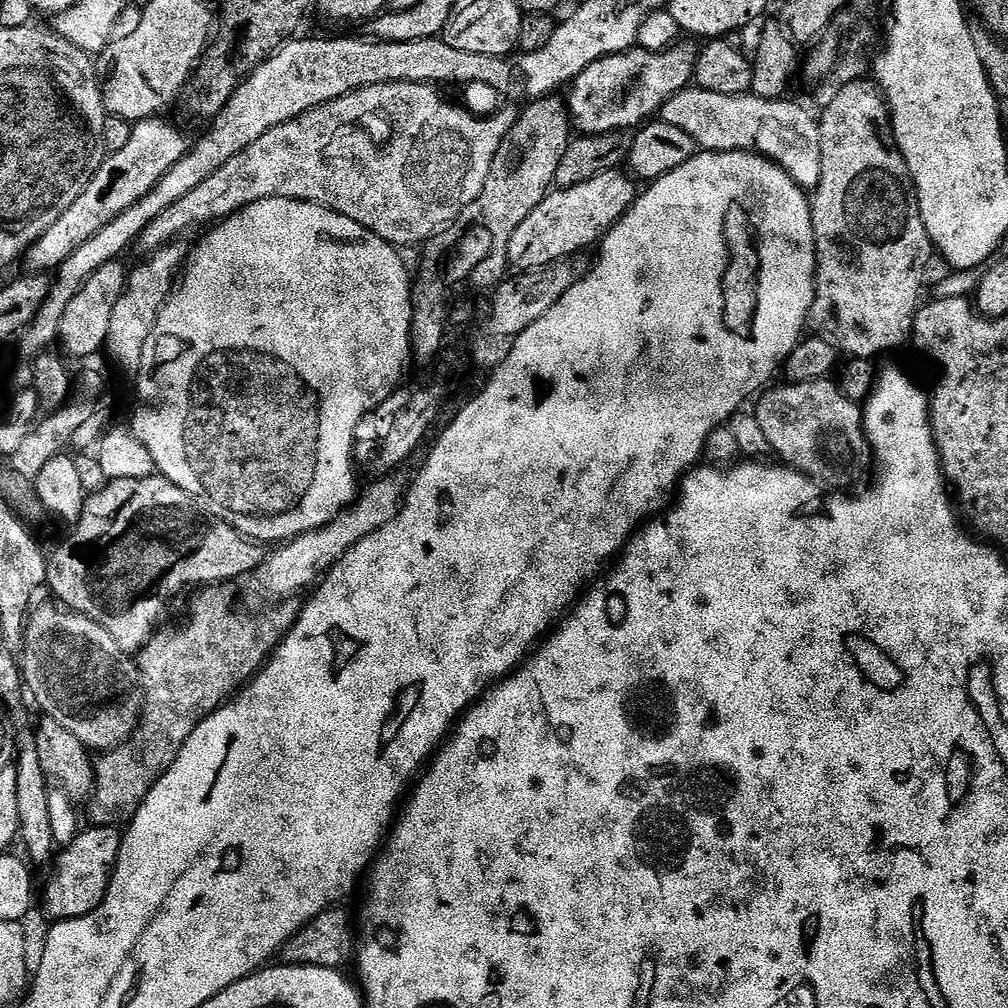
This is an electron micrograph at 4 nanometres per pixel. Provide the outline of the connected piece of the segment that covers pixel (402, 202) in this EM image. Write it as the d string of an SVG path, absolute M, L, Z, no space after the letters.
M430 84L366 86L354 90L337 100L326 102L282 126L274 126L274 130L262 134L262 138L258 138L258 142L254 142L246 150L242 150L242 154L230 158L230 162L226 162L226 166L222 166L222 170L214 170L214 174L210 174L210 178L206 178L206 182L202 182L197 188L190 190L190 194L186 194L186 198L178 198L178 202L174 202L170 206L170 210L162 210L162 214L158 214L158 218L154 218L154 222L150 222L150 226L146 226L146 230L142 230L138 248L141 248L144 254L154 253L165 244L179 241L183 237L180 235L183 232L190 231L191 228L200 228L203 224L208 224L207 226L215 225L221 220L227 220L235 212L239 212L241 208L250 206L259 200L269 200L270 198L305 200L311 204L321 204L323 208L329 208L354 222L358 222L358 226L370 230L375 236L382 238L386 243L393 246L401 246L400 244L423 245L431 240L433 236L441 235L448 225L454 223L460 217L462 210L466 210L466 206L470 206L478 198L478 194L482 194L482 186L490 174L490 166L498 154L498 146L506 138L506 134L515 124L518 115L517 109L508 108L505 112L490 117L489 120L479 120L478 117L471 116L466 109L459 108L458 105L451 104L448 100L443 100L436 92L439 91Z

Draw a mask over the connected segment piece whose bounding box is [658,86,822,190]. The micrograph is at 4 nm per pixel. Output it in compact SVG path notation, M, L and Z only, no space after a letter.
M689 86L671 96L658 116L663 123L686 130L705 152L754 152L773 160L805 190L815 190L820 184L820 125L815 115L811 116L792 98L767 100L751 94L710 94L710 90Z

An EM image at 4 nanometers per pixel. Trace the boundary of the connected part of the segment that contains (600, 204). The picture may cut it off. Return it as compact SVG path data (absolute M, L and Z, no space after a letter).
M614 168L606 173L598 174L597 177L590 178L589 181L579 182L576 186L549 192L545 200L538 202L538 206L534 206L534 210L530 210L530 214L526 214L526 222L522 222L522 226L510 238L509 265L528 264L524 266L535 266L537 269L542 269L550 264L555 264L561 258L574 257L572 255L575 252L590 247L592 243L595 245L597 242L603 241L606 233L627 214L628 209L636 201L638 187L636 188L635 183L637 184L637 181L627 171Z

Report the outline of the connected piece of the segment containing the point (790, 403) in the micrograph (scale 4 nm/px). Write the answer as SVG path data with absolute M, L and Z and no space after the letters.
M831 379L807 380L801 384L791 382L781 383L781 388L773 387L759 397L760 405L754 408L758 423L770 438L773 453L781 456L787 467L795 468L797 472L821 485L829 484L832 490L852 490L855 484L864 480L864 471L871 469L874 464L872 445L868 442L868 435L864 432L864 414L857 401L846 398L843 392Z

